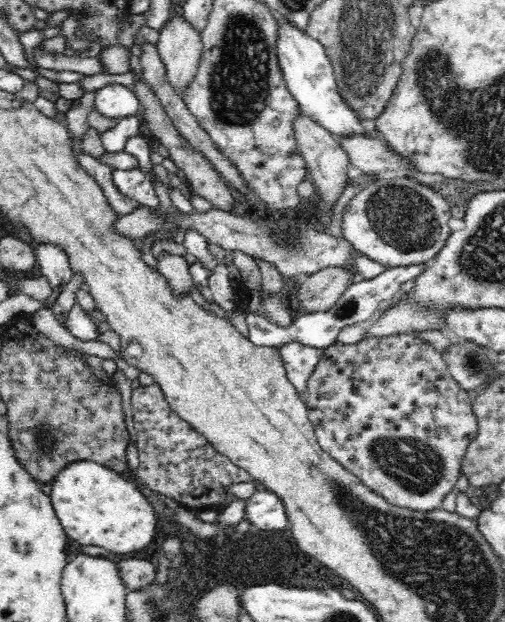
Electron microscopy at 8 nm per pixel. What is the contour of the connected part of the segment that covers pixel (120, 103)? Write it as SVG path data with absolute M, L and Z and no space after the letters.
M108 84L96 90L94 99L95 110L106 118L122 120L126 116L139 114L139 100L127 86Z

